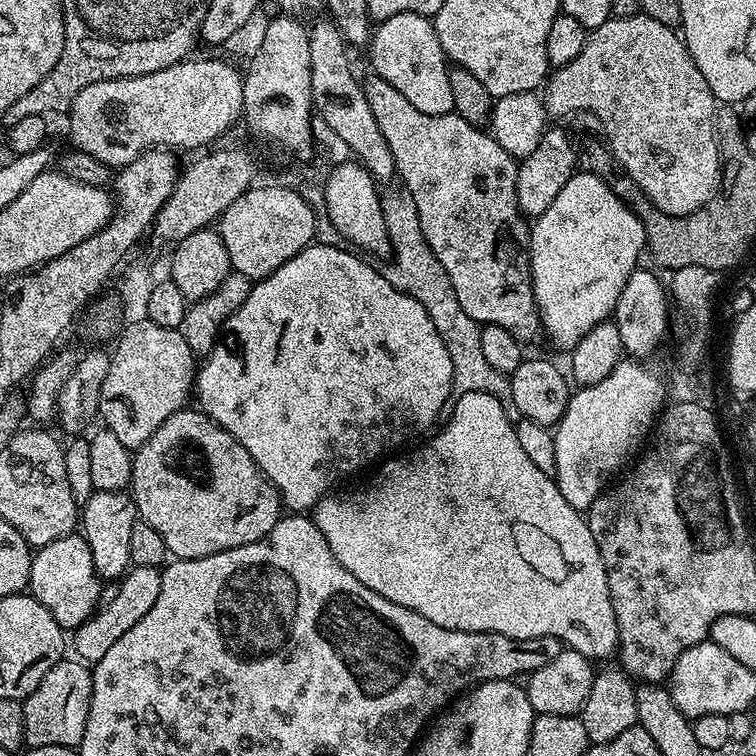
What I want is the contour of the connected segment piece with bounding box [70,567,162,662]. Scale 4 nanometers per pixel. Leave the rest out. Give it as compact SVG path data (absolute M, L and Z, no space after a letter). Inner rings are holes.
M133 567L119 581L118 598L114 598L114 602L105 604L93 612L92 617L81 628L75 629L71 633L71 651L73 648L77 652L73 653L84 662L101 660L113 648L114 642L118 642L118 638L122 638L122 634L126 634L126 630L133 628L140 619L146 618L146 614L150 614L150 606L154 606L154 602L158 598L158 590L162 590L160 574L160 568Z

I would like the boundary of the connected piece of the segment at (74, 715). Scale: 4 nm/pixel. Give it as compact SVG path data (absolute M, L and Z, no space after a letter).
M65 658L52 667L50 674L38 682L38 686L24 699L24 742L28 748L38 746L66 746L76 748L82 742L86 730L86 718L90 714L92 697L92 673L87 663L76 658Z

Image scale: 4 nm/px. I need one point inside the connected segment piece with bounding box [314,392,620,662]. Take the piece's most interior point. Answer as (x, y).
(466, 531)

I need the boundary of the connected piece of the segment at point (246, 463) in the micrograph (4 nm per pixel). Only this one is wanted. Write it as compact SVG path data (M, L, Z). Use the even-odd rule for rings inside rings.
M181 410L166 418L147 442L135 449L132 457L130 495L136 504L137 517L158 530L162 542L166 542L169 557L177 560L206 558L227 548L258 542L270 534L282 515L279 490L264 477L246 446L204 412L188 411Z

